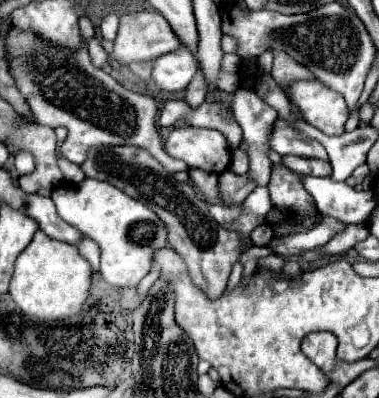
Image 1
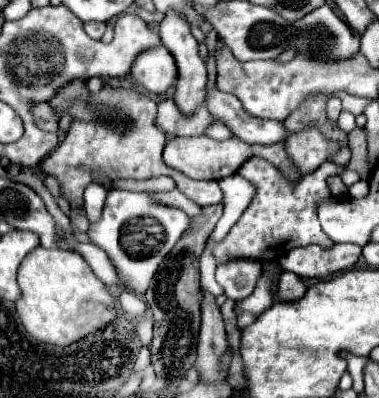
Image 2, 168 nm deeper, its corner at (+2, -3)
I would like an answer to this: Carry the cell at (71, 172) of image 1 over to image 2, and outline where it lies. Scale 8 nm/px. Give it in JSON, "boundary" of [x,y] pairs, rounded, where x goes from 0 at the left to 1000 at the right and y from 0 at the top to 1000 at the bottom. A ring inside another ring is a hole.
{"boundary":[[[237,462],[227,472],[227,482],[222,482],[222,528],[227,528],[227,543],[232,543],[237,563],[248,563],[264,548],[280,487],[285,487],[285,477],[264,462]]]}

